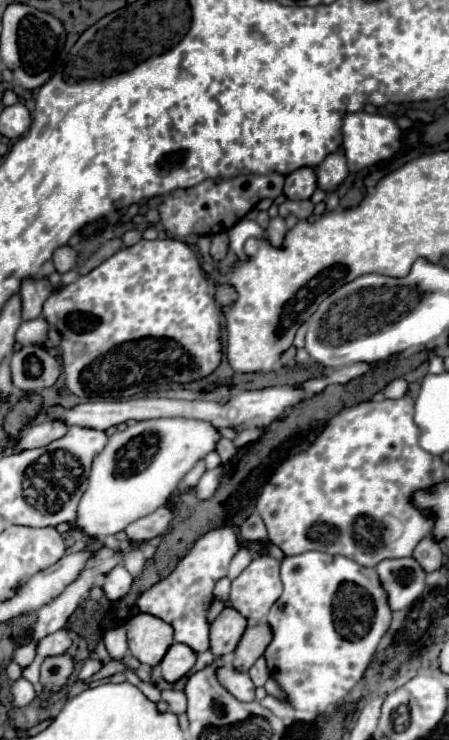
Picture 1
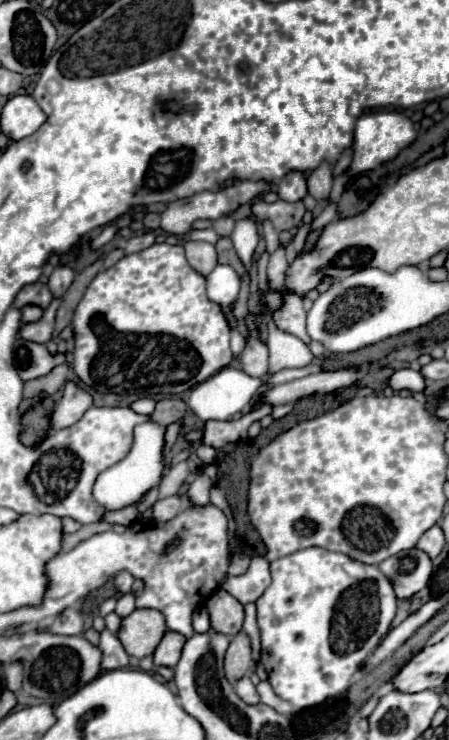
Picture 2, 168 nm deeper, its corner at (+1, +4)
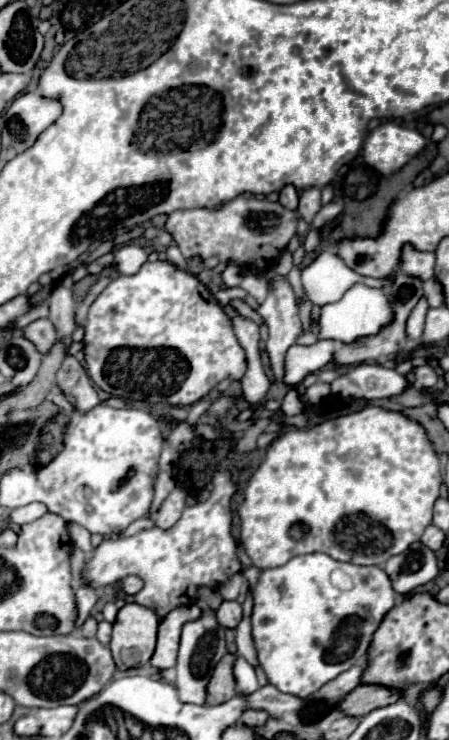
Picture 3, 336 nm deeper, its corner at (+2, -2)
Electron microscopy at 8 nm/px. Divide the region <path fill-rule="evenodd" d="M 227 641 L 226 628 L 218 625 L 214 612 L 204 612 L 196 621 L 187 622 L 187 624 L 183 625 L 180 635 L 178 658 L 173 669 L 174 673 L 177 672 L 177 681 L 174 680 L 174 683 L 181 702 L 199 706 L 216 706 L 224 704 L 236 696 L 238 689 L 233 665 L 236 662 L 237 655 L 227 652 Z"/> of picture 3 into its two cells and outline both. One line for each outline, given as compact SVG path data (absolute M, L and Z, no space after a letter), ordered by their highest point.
M204 612L196 621L183 625L180 635L178 658L173 672L177 672L177 681L174 680L179 699L184 704L204 706L208 701L209 680L218 662L227 654L226 628L218 625L215 613Z
M227 653L215 666L209 680L207 705L224 704L236 696L238 689L233 670L236 657L234 653Z

